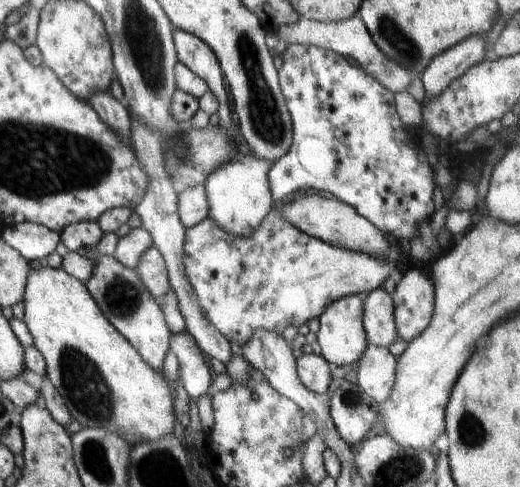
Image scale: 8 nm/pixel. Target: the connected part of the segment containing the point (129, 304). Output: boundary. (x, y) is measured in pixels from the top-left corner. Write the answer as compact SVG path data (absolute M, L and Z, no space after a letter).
M97 256L97 265L92 269L85 287L100 307L108 322L137 350L144 362L151 366L163 378L163 362L170 351L170 339L173 333L168 329L160 302L149 292L138 273L122 266L113 256Z

